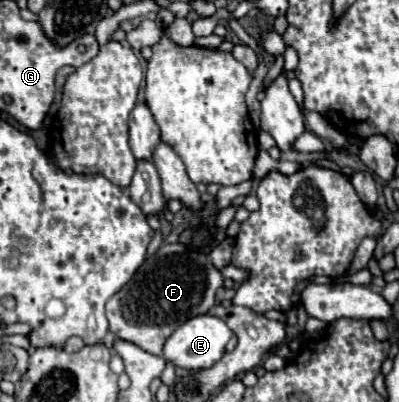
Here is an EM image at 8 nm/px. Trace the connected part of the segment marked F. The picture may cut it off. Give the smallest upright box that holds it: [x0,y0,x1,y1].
[106,244,222,356]

